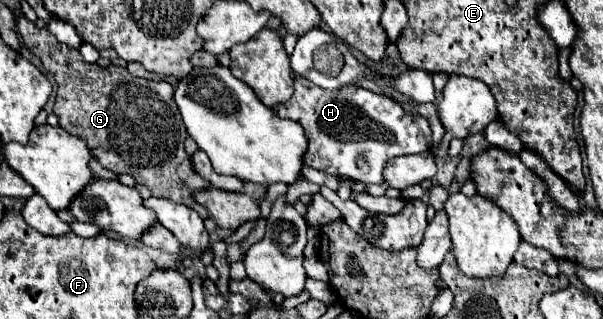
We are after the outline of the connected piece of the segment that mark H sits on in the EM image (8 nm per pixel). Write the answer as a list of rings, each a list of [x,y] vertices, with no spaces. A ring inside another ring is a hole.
[[[297,74],[293,76],[293,84],[293,96],[287,102],[281,102],[275,110],[277,116],[295,120],[303,126],[309,142],[305,152],[305,164],[315,170],[331,176],[351,178],[357,182],[379,184],[383,180],[381,170],[389,158],[403,154],[421,154],[431,148],[431,128],[427,118],[405,112],[395,100],[389,100],[387,96],[369,92],[355,84],[329,92],[317,88],[311,80],[305,80],[305,76]],[[357,154],[365,156],[371,168],[367,174],[361,174],[357,170]]]

